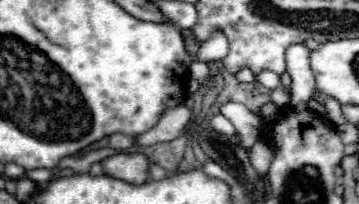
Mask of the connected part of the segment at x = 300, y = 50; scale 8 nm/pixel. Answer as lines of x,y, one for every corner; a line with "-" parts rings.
302,44
290,46
286,50
286,66
288,66
288,74
292,78
290,106
294,110
306,110
308,100
312,98
312,92
316,88
314,74
310,70
310,50

